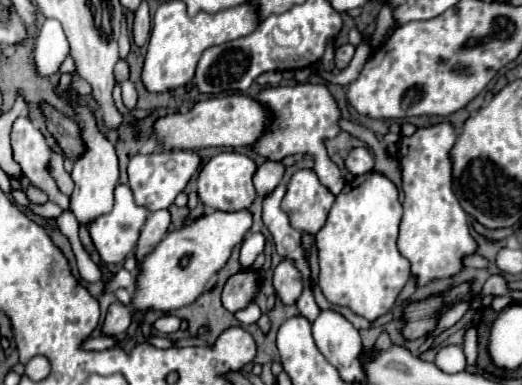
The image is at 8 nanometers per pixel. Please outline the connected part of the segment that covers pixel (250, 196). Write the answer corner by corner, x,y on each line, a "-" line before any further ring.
223,151
215,155
199,173
197,177
197,193
205,207
219,209
219,211
243,211
249,209
249,205
255,201
257,193
253,187
253,175
257,171
257,165
253,159
249,159
243,153
235,151

